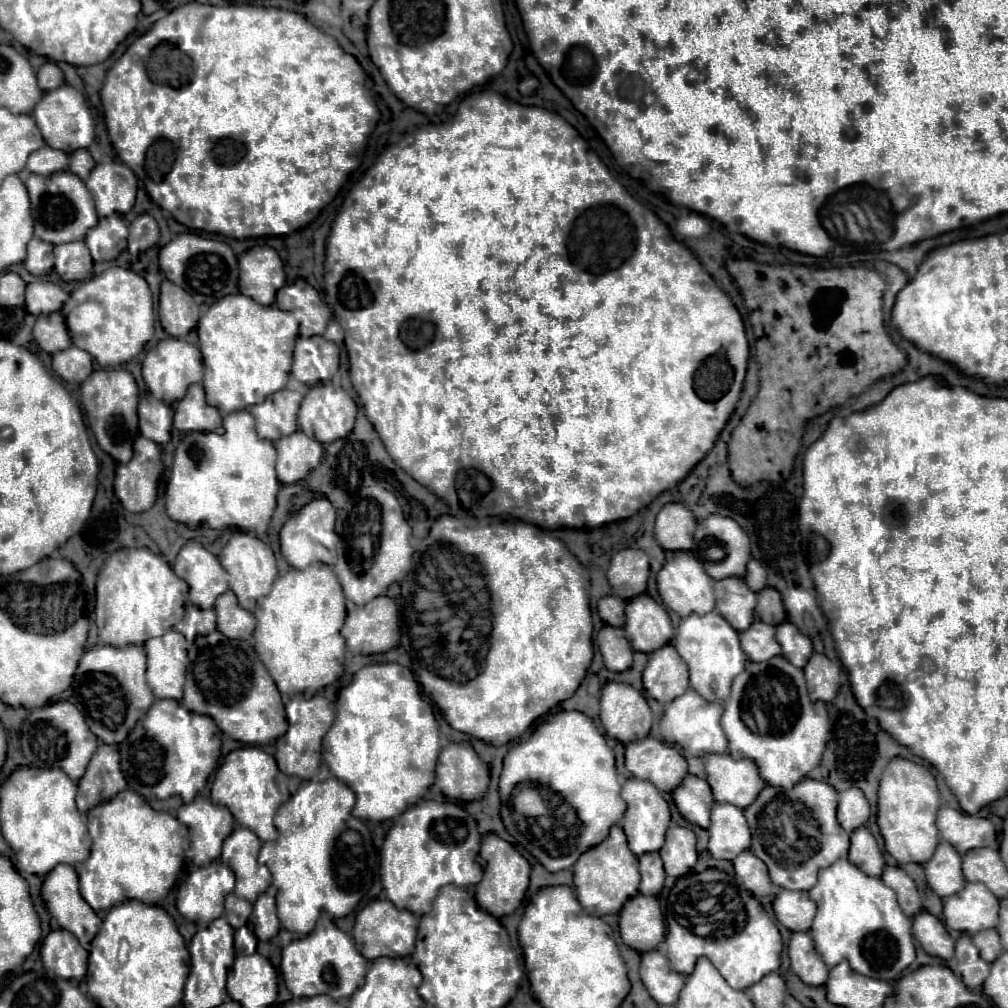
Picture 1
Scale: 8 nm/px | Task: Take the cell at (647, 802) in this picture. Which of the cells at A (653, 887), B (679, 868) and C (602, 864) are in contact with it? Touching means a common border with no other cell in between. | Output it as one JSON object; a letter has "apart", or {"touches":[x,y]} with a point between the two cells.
{"A":{"touches":[648,852]},"B":{"touches":[665,836]},"C":{"touches":[627,840]}}

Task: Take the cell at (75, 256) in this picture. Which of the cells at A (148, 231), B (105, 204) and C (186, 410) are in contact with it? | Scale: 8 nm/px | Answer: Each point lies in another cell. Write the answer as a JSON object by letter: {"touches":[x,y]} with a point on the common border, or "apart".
{"A":"apart","B":"apart","C":"apart"}

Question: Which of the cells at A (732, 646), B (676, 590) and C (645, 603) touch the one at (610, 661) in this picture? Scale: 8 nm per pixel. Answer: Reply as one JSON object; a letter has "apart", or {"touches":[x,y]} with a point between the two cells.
{"A":"apart","B":"apart","C":{"touches":[627,639]}}

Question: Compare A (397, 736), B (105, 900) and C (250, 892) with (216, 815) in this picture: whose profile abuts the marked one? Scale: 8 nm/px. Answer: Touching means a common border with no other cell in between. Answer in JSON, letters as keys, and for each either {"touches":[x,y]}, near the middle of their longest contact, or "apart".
{"A":"apart","B":{"touches":[188,833]},"C":{"touches":[224,840]}}

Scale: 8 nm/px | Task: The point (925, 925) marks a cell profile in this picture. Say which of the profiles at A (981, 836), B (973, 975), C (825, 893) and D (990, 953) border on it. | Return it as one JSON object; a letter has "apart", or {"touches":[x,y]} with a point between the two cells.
{"A":"apart","B":{"touches":[954,950]},"C":{"touches":[912,934]},"D":"apart"}

